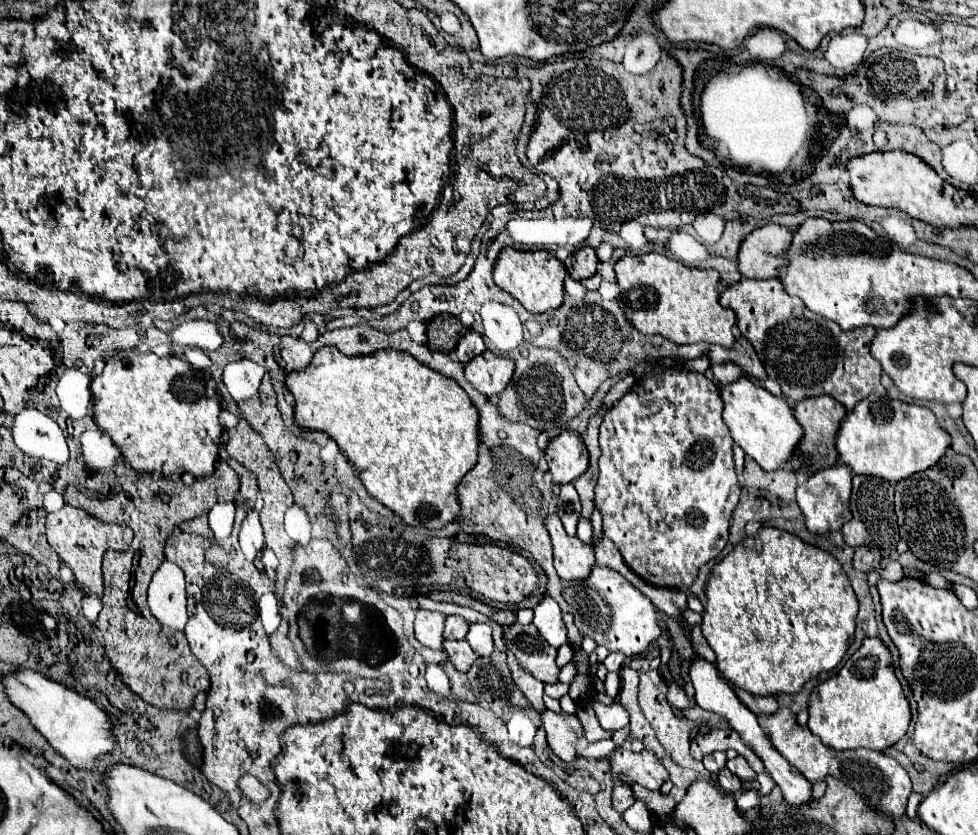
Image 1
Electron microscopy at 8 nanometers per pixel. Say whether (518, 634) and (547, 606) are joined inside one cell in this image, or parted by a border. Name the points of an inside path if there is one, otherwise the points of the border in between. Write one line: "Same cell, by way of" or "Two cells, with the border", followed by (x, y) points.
Two cells, with the border (532, 624), (535, 624), (535, 627), (539, 630), (540, 636), (543, 636), (544, 640), (547, 640), (549, 645), (558, 648)

